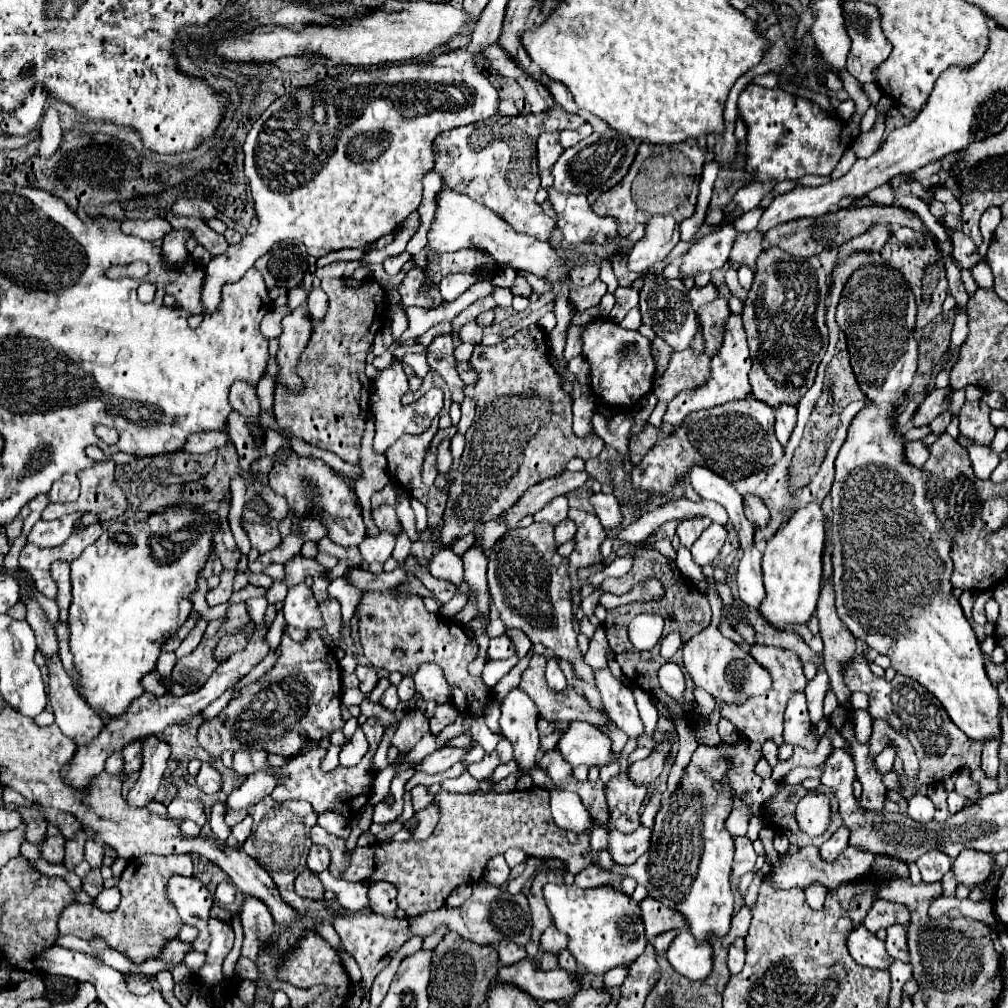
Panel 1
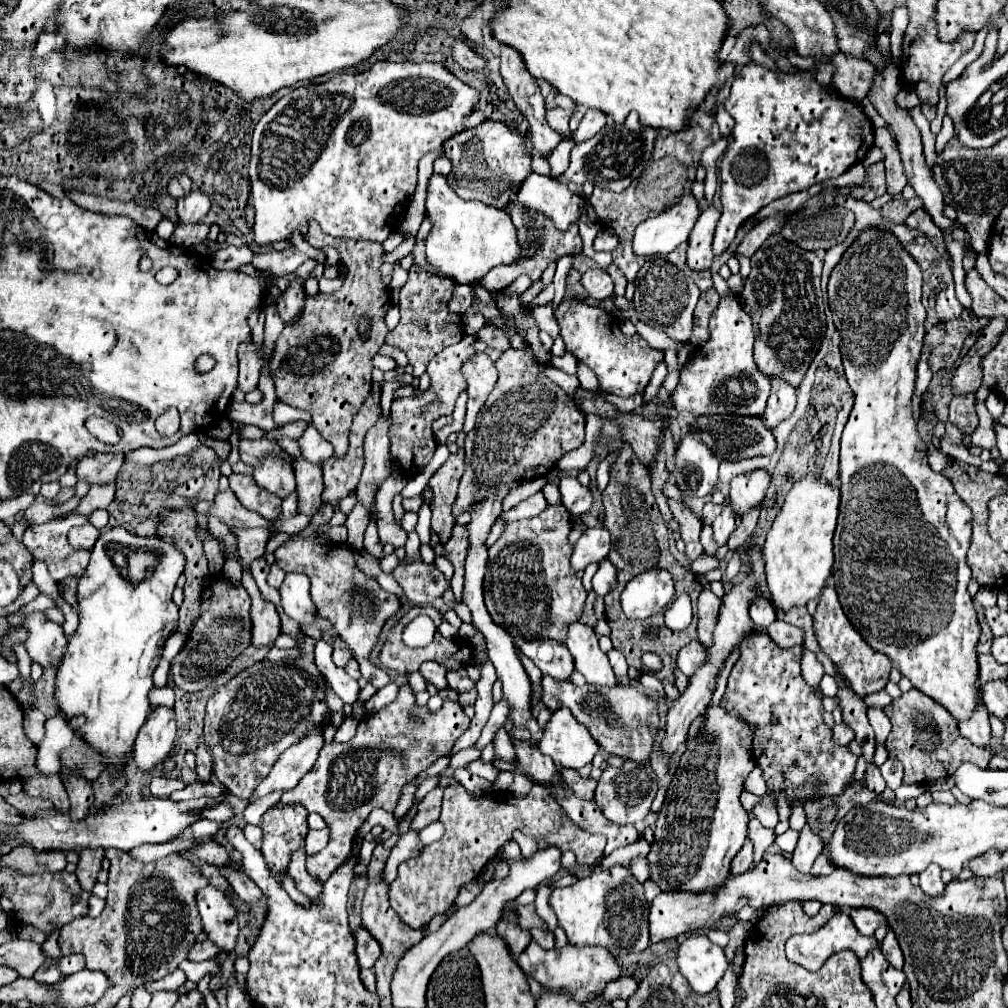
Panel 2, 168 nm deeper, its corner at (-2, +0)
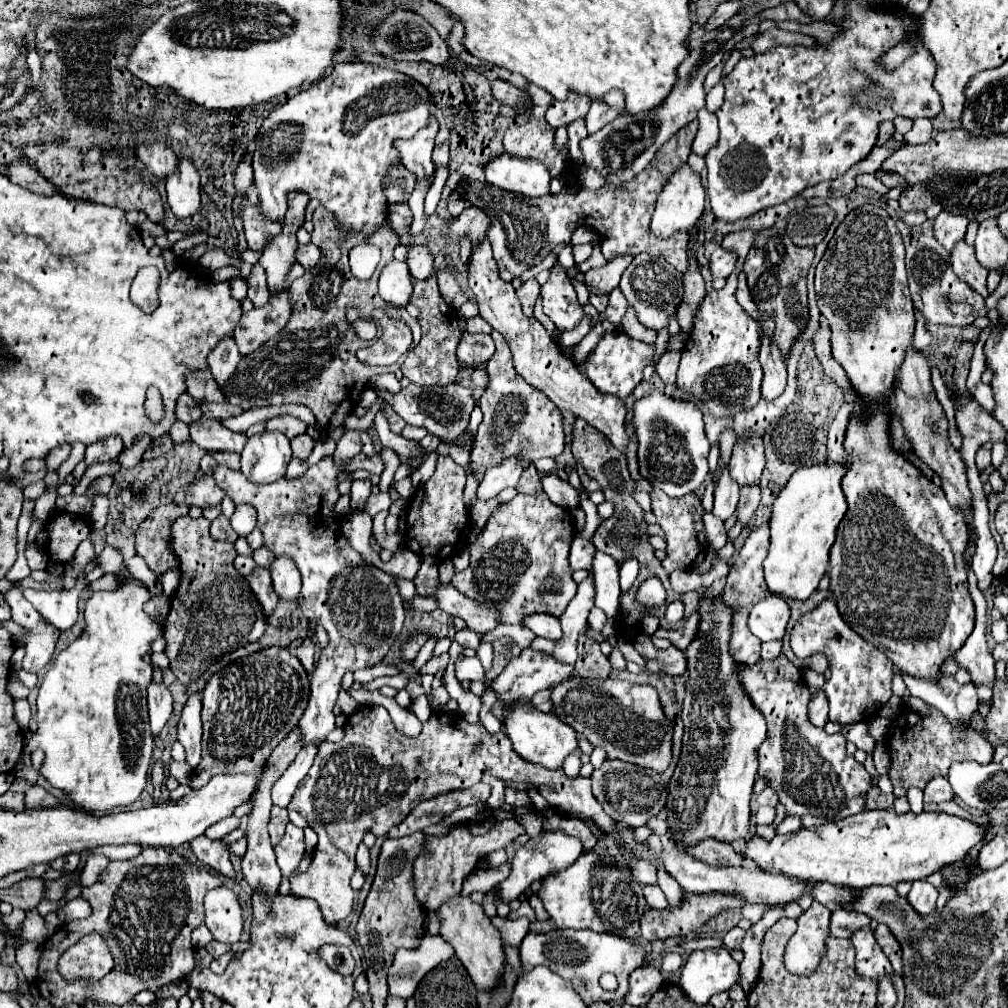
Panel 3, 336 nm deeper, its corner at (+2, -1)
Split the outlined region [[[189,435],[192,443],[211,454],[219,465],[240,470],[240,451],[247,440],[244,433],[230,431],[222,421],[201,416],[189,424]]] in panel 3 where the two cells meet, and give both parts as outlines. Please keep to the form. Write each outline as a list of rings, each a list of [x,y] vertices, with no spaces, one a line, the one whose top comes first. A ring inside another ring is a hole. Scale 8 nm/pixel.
[[[203,416],[189,424],[189,435],[192,443],[202,447],[206,454],[213,454],[216,451],[240,454],[247,440],[244,433],[230,431],[224,427],[222,421]]]
[[[216,451],[211,455],[219,465],[224,465],[234,470],[240,470],[240,454],[235,452]]]

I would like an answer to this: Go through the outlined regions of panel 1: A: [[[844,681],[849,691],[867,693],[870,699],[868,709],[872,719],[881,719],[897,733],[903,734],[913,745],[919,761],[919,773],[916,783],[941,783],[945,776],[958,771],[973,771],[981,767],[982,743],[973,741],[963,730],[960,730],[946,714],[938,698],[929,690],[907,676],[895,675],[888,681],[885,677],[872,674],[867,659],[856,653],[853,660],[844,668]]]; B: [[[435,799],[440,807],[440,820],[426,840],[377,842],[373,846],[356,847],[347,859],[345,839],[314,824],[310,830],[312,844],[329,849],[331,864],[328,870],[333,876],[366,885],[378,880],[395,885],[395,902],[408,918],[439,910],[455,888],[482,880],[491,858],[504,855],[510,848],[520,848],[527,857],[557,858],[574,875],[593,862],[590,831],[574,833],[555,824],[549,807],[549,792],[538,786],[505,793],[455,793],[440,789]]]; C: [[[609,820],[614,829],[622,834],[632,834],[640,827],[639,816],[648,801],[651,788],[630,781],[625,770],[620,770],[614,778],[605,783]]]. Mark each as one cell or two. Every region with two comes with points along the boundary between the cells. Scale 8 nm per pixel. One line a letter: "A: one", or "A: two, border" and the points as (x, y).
A: one
B: one
C: one

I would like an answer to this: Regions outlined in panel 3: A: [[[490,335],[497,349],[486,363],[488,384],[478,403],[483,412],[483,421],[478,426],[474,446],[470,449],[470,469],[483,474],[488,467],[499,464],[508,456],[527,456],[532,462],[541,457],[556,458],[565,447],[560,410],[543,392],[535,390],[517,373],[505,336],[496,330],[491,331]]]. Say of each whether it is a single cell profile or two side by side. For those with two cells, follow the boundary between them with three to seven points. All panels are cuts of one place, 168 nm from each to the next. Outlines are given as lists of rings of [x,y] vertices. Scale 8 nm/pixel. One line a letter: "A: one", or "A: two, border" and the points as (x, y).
A: one

